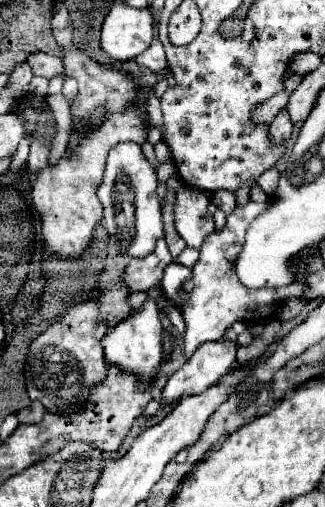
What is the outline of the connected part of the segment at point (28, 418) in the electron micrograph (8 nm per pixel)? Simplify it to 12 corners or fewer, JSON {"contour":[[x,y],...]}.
{"contour":[[32,402],[16,416],[24,424],[38,424],[44,418],[44,406]]}

